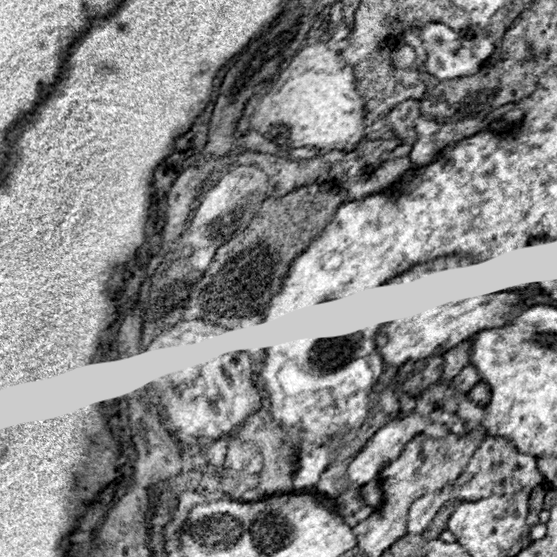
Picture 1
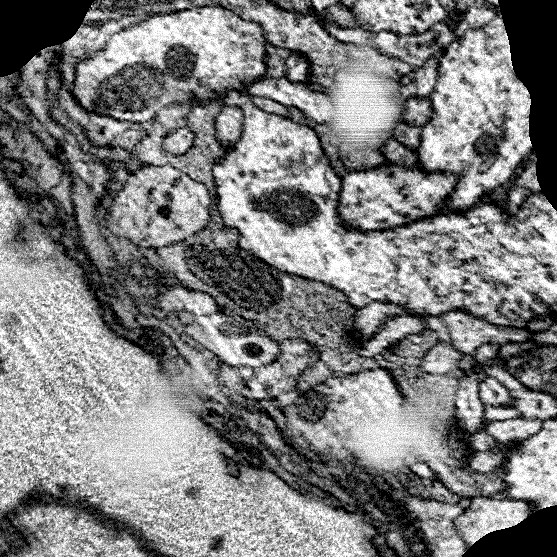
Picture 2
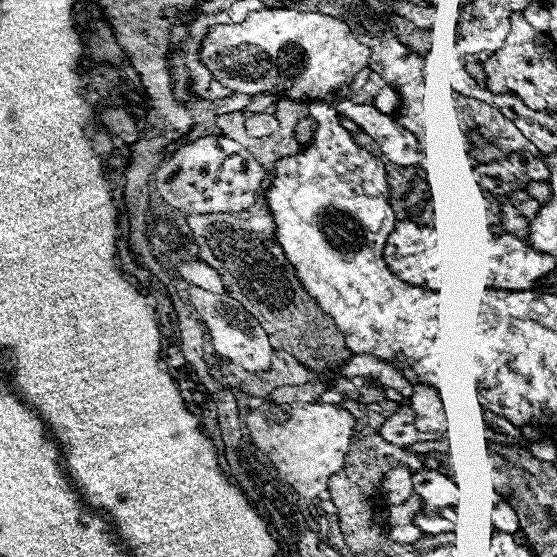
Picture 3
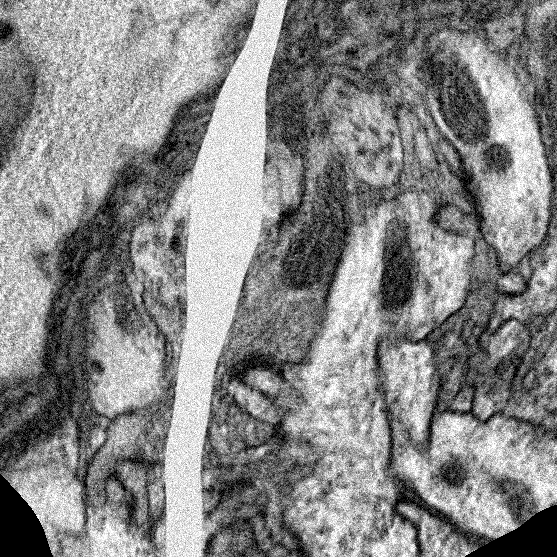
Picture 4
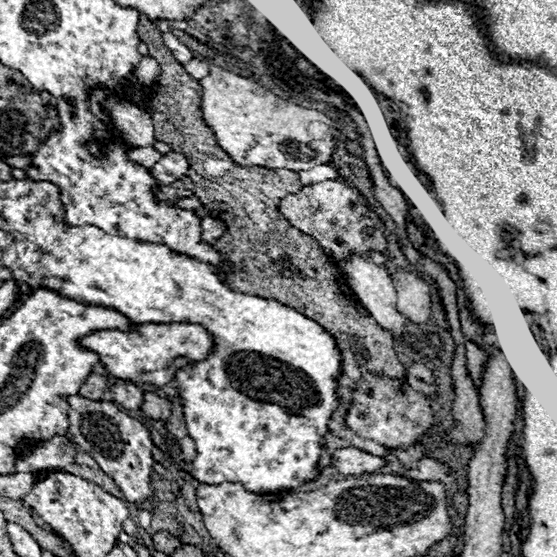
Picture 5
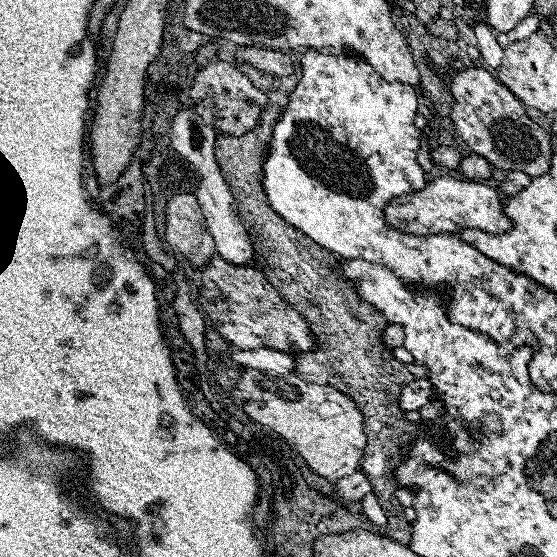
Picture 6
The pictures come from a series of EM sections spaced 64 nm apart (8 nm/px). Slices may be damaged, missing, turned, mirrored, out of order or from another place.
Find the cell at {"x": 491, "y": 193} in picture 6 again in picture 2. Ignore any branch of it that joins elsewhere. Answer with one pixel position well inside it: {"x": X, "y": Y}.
{"x": 383, "y": 198}

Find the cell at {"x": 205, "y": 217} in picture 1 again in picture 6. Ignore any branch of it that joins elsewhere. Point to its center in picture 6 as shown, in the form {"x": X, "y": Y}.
{"x": 190, "y": 136}

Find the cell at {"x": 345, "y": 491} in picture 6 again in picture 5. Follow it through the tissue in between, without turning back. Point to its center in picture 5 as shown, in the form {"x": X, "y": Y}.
{"x": 196, "y": 67}

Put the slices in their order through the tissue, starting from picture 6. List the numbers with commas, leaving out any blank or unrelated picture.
6, 5, 4, 2, 3, 1

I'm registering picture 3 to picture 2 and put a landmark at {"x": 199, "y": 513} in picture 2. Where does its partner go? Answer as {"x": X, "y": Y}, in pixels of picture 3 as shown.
{"x": 124, "y": 462}

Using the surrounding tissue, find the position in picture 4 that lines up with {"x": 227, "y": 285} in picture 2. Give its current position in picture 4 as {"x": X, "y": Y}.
{"x": 313, "y": 223}

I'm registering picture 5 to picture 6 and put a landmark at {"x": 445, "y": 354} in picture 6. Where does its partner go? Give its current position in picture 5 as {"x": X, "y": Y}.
{"x": 154, "y": 212}

